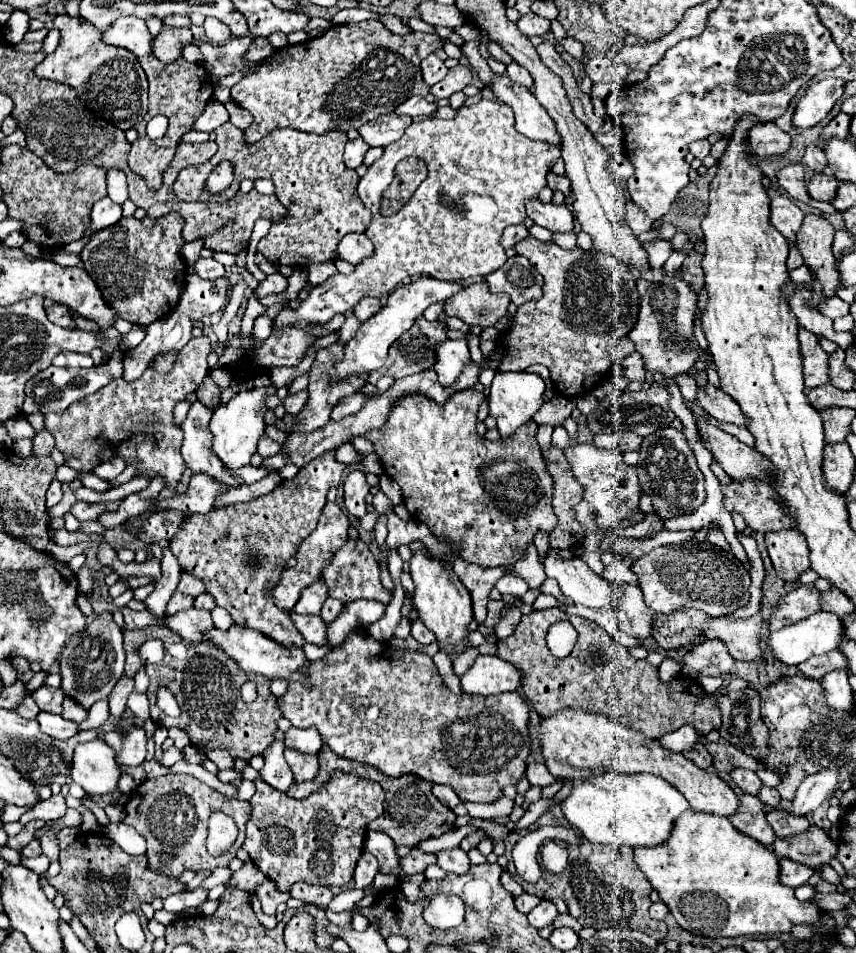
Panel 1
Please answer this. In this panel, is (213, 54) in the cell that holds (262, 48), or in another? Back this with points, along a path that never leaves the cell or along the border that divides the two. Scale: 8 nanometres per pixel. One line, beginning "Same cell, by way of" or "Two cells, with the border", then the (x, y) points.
Two cells, with the border (250, 63), (247, 59), (244, 59), (244, 53), (248, 51), (248, 49), (251, 47), (253, 37)

